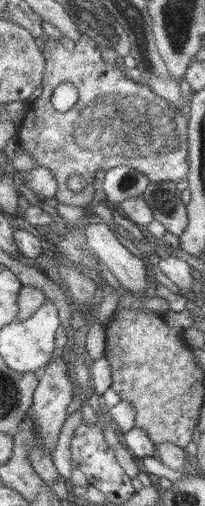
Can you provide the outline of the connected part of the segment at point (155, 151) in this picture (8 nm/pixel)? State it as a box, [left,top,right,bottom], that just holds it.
[16,35,188,209]

